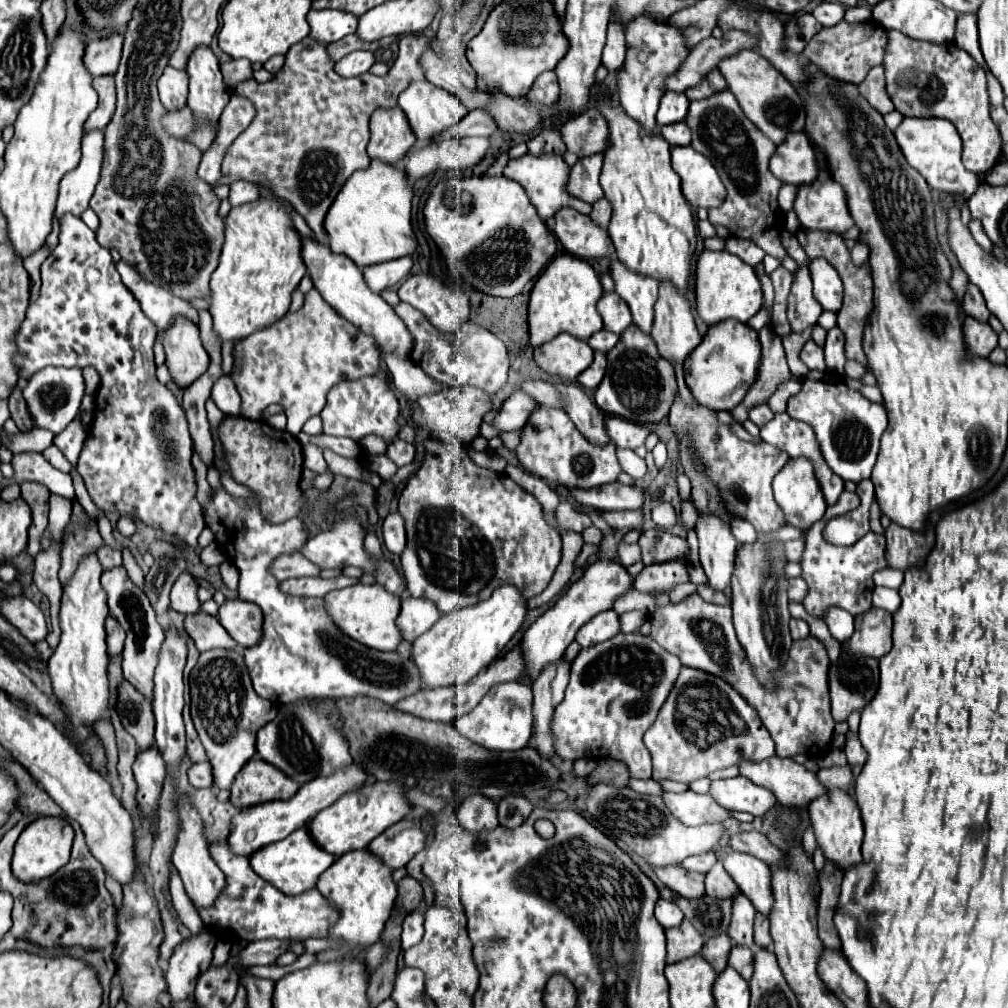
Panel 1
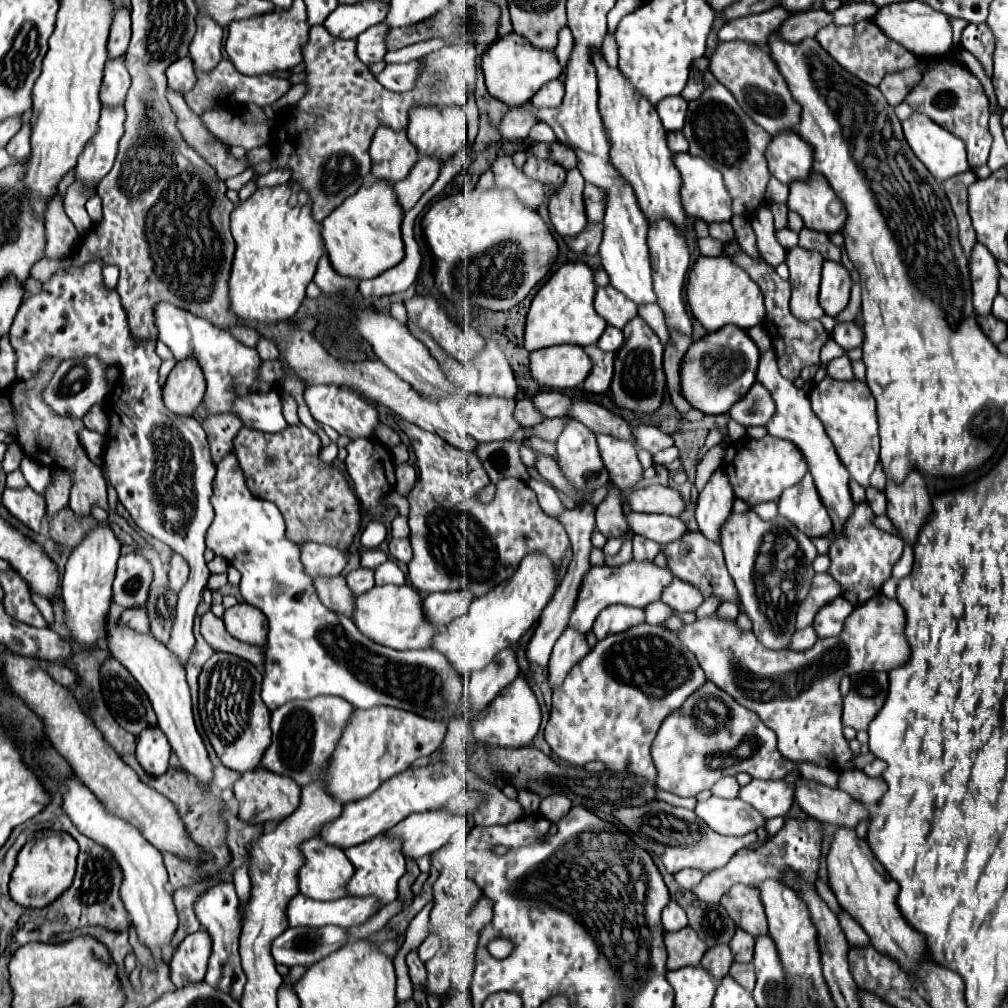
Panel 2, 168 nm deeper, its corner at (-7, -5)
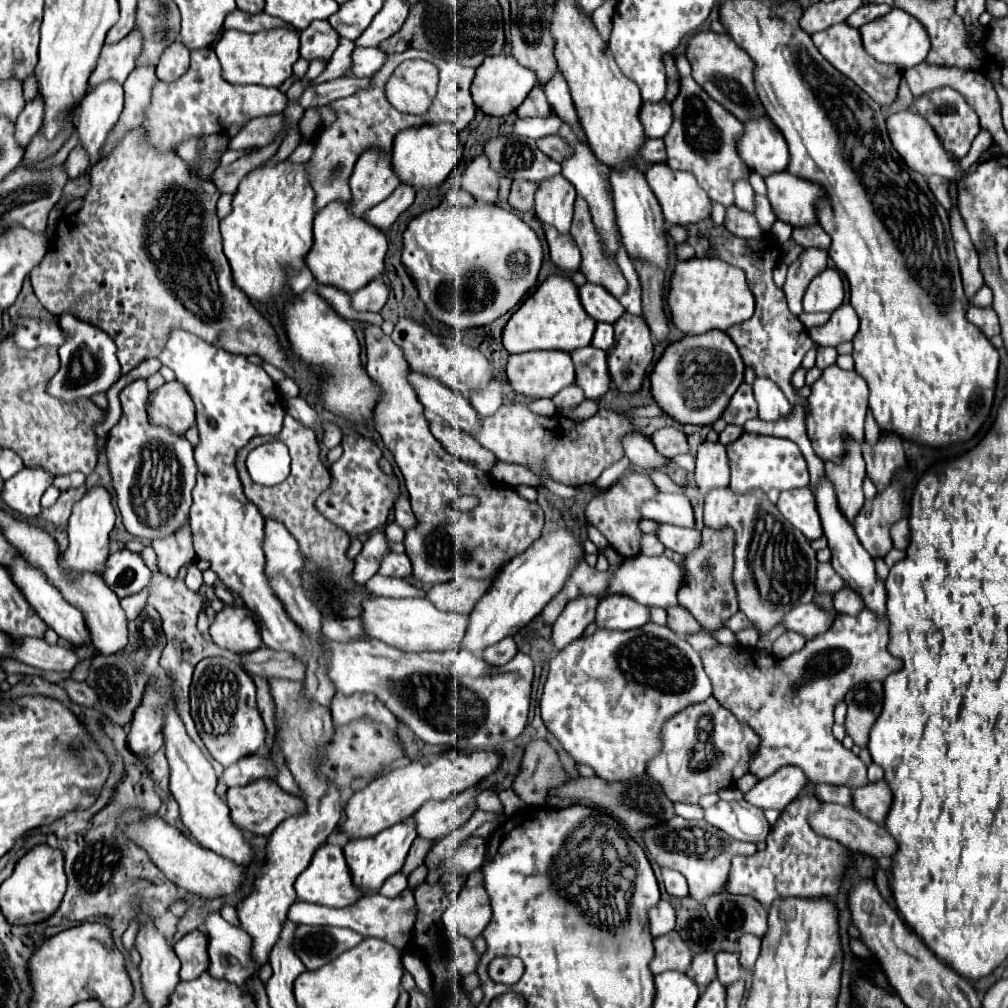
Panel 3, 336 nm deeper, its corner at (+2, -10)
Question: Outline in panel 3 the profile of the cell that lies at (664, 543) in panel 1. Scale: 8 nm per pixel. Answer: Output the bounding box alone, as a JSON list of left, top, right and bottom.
[679,527,737,629]

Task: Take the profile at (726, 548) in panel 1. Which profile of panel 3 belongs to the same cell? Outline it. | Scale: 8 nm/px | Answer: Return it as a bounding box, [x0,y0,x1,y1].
[695,441,729,497]

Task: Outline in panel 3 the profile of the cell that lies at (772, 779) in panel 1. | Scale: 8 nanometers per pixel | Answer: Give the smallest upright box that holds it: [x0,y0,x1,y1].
[809,803,897,859]

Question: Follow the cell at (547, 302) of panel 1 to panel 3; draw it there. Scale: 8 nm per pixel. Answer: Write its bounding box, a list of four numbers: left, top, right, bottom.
[503,275,597,355]

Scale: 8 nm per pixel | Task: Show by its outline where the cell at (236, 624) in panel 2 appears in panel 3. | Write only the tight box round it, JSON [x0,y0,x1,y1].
[209,605,263,653]

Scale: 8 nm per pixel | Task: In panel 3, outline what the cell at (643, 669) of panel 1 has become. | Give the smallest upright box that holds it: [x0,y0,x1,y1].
[541,623,711,781]

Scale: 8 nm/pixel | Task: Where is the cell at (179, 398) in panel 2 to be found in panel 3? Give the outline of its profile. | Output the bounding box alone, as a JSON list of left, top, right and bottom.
[147,381,195,435]

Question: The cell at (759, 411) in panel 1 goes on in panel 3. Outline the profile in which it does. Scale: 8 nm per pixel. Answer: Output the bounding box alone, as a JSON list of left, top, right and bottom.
[723,383,757,427]

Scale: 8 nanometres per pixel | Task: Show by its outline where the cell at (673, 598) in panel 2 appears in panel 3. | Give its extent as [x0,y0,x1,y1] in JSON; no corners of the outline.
[667,605,701,637]

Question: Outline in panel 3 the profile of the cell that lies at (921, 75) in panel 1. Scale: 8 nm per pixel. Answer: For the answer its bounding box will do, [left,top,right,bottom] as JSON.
[913,87,981,159]

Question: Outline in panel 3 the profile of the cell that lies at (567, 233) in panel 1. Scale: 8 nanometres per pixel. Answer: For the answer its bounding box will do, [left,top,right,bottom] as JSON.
[535,175,575,233]

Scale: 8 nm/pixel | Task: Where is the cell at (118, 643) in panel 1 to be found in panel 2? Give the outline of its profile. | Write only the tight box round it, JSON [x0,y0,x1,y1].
[120,606,148,632]

